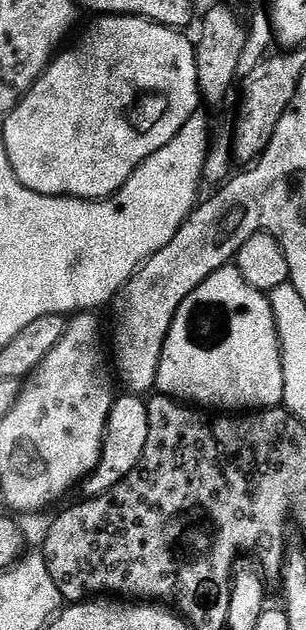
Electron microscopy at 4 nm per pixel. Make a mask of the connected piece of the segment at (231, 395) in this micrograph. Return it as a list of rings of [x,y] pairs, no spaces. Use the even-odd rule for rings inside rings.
[[[234,264],[213,271],[213,275],[209,275],[205,283],[201,283],[201,287],[197,287],[197,291],[193,291],[193,295],[189,295],[189,299],[185,299],[175,313],[169,335],[163,344],[155,389],[162,396],[174,397],[180,403],[190,403],[207,411],[280,408],[283,405],[285,375],[270,296],[257,291],[257,287],[249,287]]]

